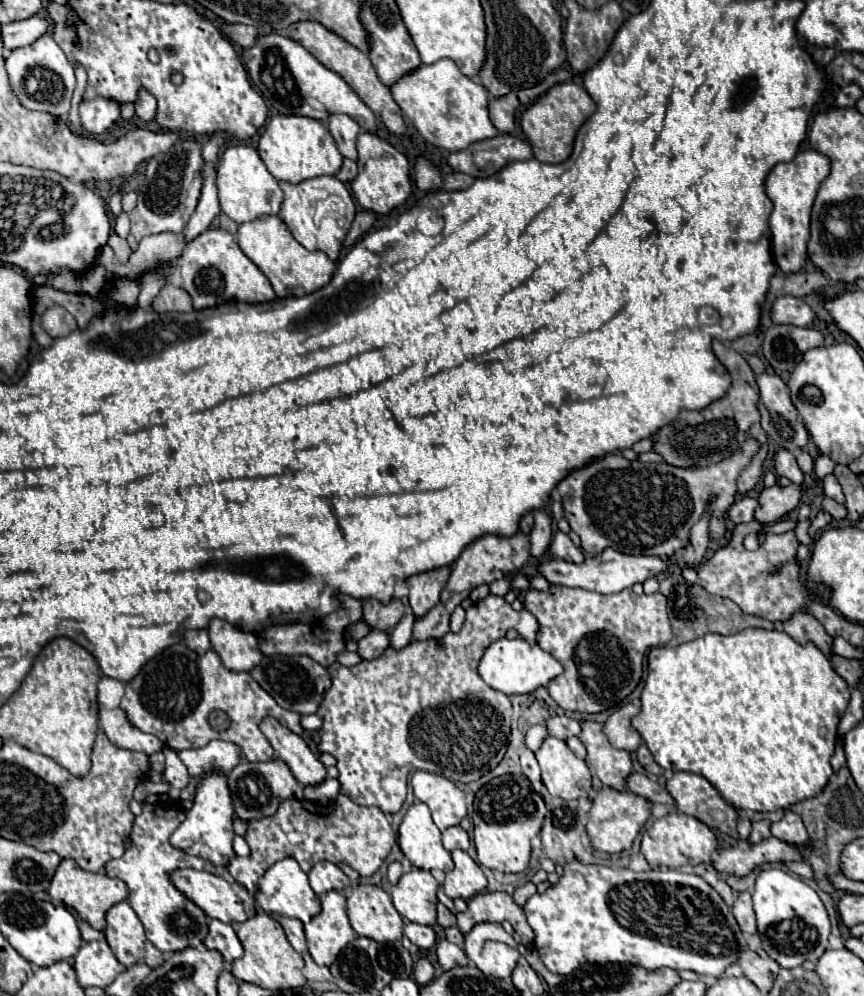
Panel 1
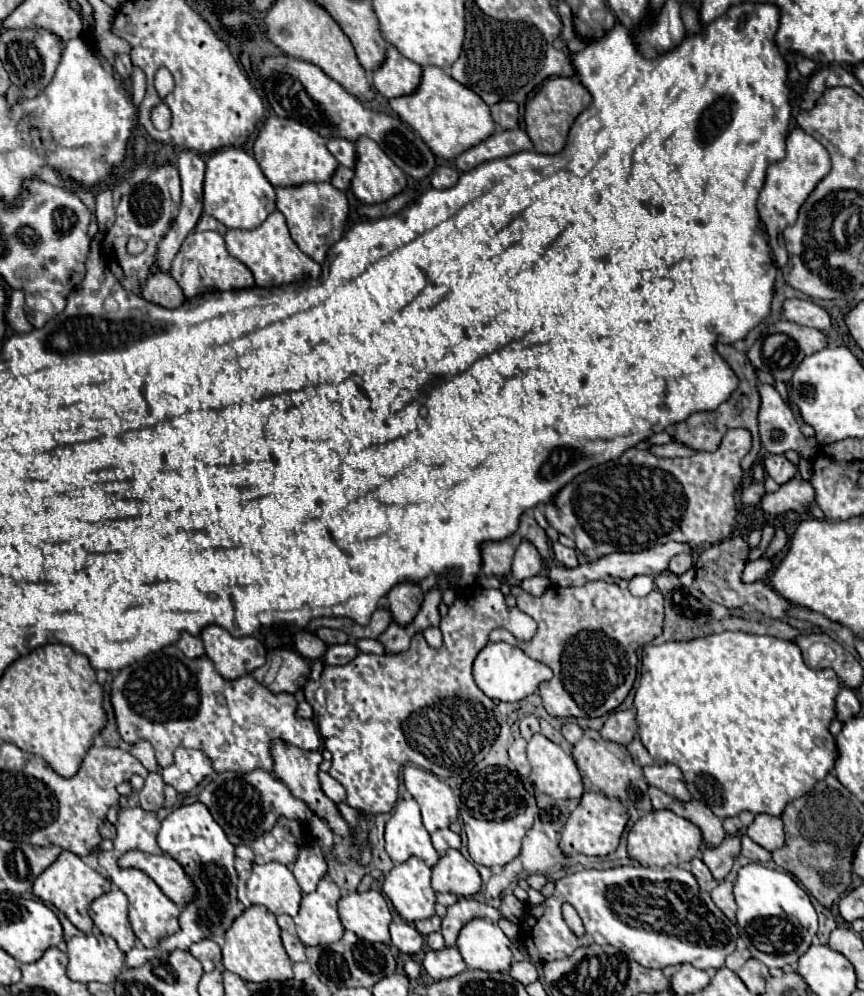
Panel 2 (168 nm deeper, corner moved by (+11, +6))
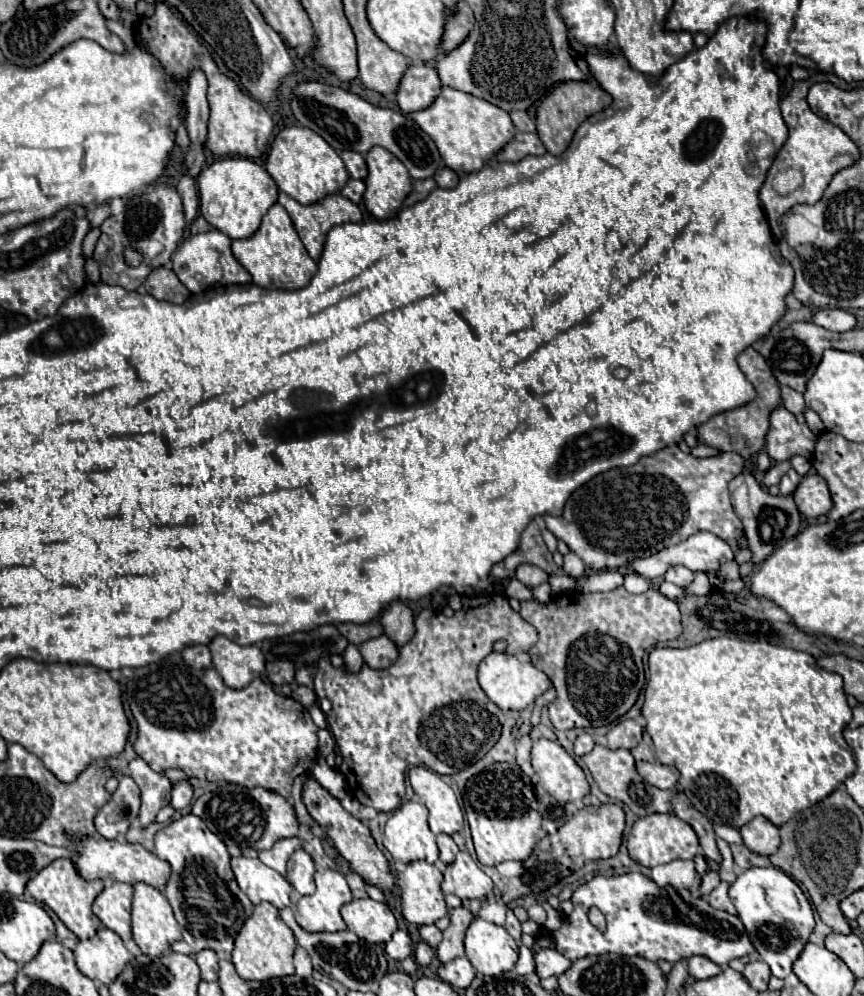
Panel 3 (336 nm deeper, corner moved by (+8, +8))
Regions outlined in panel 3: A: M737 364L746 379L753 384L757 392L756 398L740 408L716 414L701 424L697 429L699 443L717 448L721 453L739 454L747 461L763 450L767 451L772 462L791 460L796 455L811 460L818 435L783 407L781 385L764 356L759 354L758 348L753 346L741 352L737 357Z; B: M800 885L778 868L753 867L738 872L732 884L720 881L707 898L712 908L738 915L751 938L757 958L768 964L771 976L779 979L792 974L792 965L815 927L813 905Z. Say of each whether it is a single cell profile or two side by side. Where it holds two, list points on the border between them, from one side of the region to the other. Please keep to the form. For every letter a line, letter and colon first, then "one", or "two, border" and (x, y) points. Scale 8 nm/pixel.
A: two, border (782, 407), (778, 407), (769, 416), (769, 428), (765, 435), (764, 449)
B: two, border (730, 884), (728, 896), (737, 914)

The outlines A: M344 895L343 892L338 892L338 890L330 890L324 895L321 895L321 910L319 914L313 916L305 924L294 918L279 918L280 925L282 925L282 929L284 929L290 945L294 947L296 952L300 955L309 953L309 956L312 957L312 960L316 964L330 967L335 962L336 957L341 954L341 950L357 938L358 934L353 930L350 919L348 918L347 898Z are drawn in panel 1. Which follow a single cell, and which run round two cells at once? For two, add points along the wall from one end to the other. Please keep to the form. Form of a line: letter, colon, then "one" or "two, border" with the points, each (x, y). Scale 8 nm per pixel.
A: two, border (304, 924), (302, 927), (307, 952)

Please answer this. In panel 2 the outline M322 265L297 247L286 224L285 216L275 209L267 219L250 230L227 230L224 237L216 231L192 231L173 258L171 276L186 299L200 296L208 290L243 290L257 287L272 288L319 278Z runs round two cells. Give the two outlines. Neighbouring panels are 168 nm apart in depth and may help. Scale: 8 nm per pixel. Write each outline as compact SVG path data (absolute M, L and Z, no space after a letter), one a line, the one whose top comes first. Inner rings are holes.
M277 209L269 214L257 228L227 230L224 242L229 254L243 262L251 270L257 287L269 289L306 279L316 280L321 276L322 265L312 260L297 247L295 241L291 239L285 216Z
M192 231L187 235L181 249L173 258L171 276L183 291L186 299L200 296L208 290L243 290L254 288L253 273L243 262L231 256L226 248L224 237L216 231Z

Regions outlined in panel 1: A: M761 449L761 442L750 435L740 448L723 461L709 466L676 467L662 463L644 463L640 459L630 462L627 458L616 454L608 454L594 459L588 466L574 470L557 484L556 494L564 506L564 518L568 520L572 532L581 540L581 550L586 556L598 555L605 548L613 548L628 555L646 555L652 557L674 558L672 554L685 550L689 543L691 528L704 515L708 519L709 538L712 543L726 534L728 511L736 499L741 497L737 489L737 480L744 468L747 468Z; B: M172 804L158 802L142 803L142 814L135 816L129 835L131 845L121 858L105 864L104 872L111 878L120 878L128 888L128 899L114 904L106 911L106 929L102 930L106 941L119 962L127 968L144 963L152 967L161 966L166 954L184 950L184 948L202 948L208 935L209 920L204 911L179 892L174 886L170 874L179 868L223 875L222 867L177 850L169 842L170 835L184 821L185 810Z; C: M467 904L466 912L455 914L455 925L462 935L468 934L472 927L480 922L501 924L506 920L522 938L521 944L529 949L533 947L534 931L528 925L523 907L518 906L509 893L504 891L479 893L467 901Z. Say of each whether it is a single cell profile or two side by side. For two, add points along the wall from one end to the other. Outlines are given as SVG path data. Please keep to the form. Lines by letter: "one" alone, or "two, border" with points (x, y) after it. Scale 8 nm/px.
A: one
B: two, border (127, 900), (143, 926), (145, 936), (165, 954)
C: one

